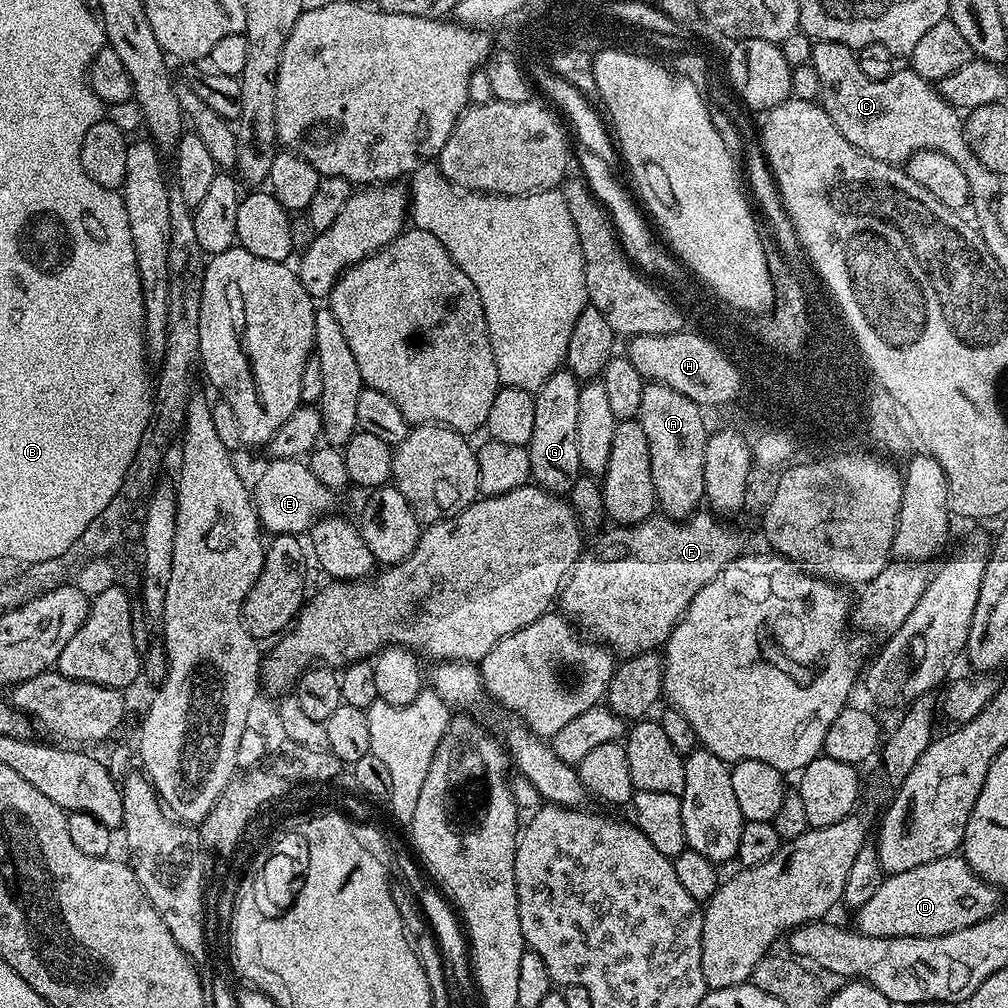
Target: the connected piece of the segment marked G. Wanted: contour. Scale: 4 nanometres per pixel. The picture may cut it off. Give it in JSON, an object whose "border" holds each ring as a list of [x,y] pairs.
{"border":[[[561,370],[550,374],[534,395],[534,434],[527,444],[532,480],[547,492],[567,494],[582,474],[578,462],[578,394],[582,387],[573,372]]]}

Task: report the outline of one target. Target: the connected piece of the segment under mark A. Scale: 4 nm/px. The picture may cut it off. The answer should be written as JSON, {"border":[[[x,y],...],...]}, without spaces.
{"border":[[[645,383],[638,417],[646,442],[650,442],[650,474],[654,478],[659,511],[671,520],[685,521],[704,500],[706,442],[710,431],[704,425],[701,405],[665,384]]]}

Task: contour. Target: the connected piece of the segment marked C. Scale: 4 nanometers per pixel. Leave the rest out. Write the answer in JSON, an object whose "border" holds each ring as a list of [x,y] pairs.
{"border":[[[817,40],[812,45],[810,62],[814,70],[818,70],[818,78],[822,81],[820,100],[824,113],[834,122],[834,126],[838,126],[846,142],[870,154],[870,158],[897,166],[903,165],[923,148],[941,152],[962,166],[972,192],[980,192],[984,200],[988,200],[988,196],[999,197],[1002,177],[978,162],[964,137],[961,113],[951,108],[929,81],[923,80],[908,66],[885,80],[875,80],[864,73],[856,56],[853,49],[838,42]]]}

